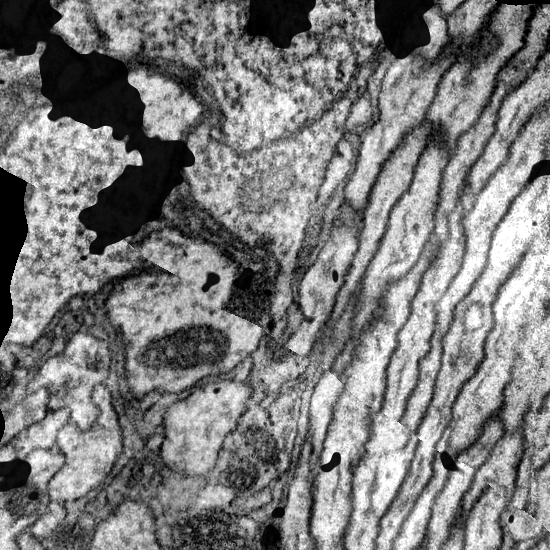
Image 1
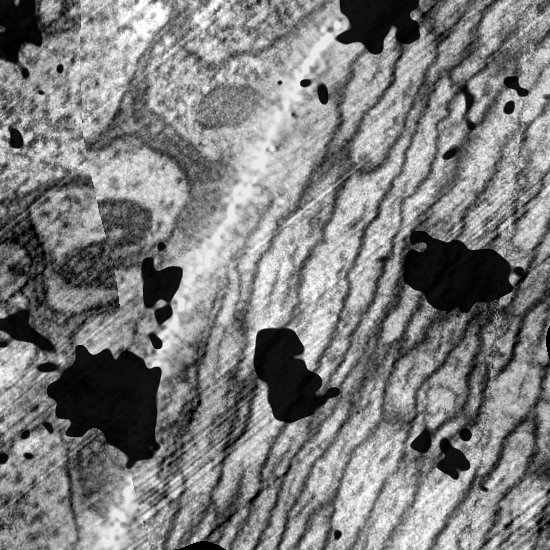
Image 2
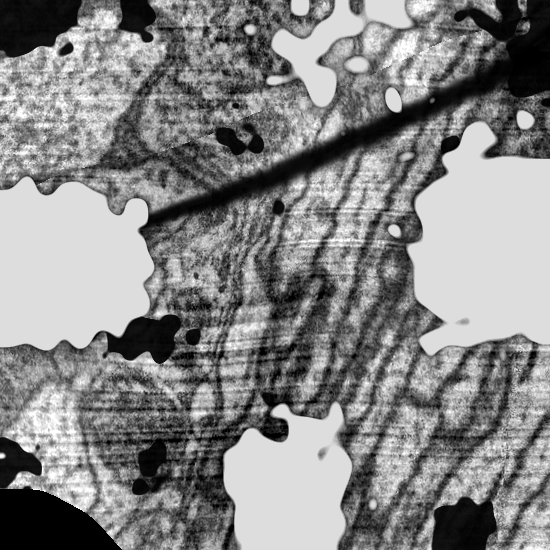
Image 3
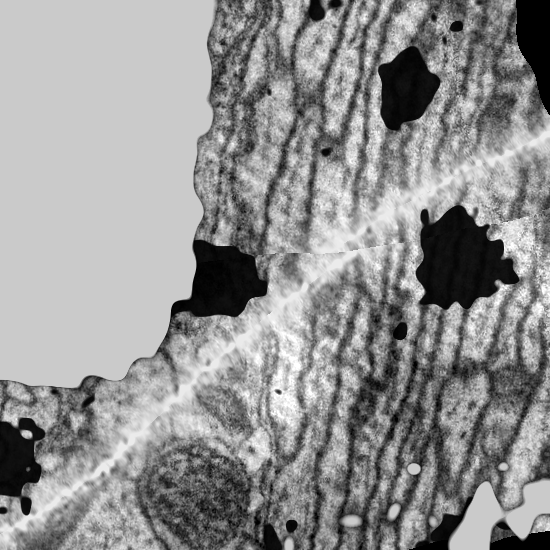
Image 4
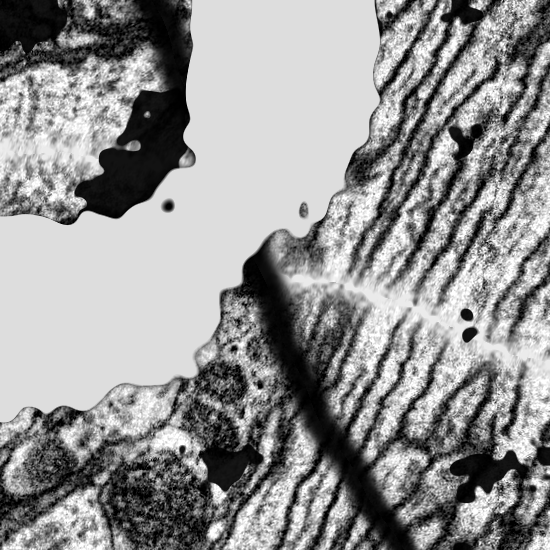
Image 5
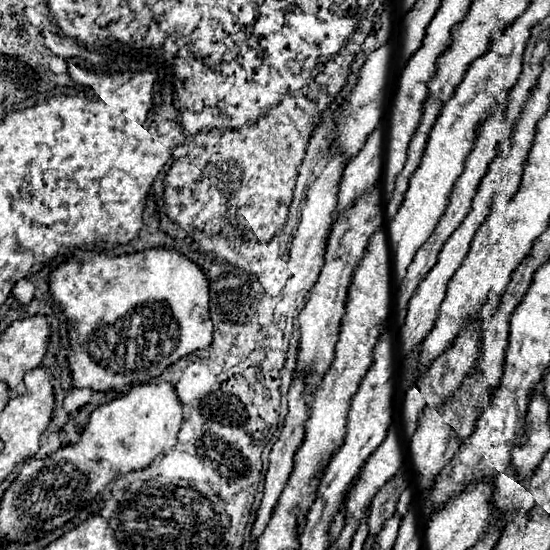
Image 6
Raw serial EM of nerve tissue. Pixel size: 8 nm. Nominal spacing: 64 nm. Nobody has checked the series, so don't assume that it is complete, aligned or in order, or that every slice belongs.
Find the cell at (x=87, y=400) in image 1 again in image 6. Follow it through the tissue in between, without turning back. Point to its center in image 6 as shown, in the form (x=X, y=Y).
(x=22, y=348)

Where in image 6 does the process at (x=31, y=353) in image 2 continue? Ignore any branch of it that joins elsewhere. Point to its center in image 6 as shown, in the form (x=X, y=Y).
(x=26, y=418)

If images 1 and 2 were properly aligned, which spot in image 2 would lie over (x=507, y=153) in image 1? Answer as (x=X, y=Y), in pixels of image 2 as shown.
(x=486, y=63)

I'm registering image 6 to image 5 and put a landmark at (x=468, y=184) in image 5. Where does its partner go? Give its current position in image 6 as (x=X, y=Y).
(x=477, y=161)

